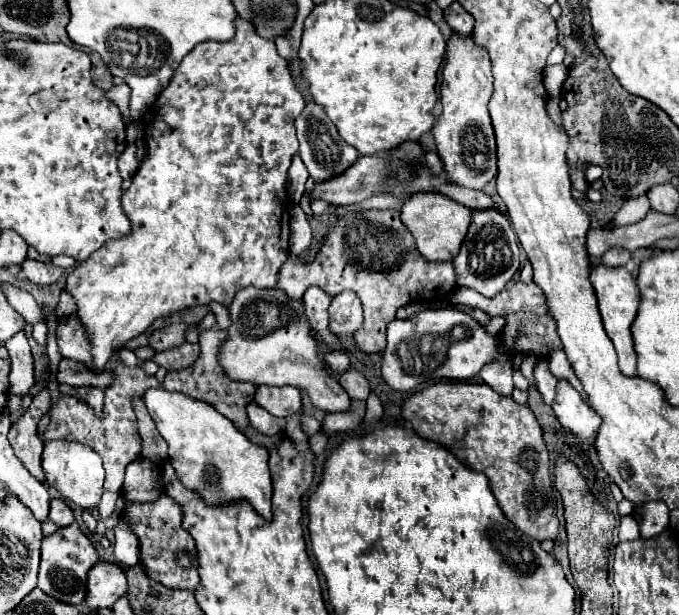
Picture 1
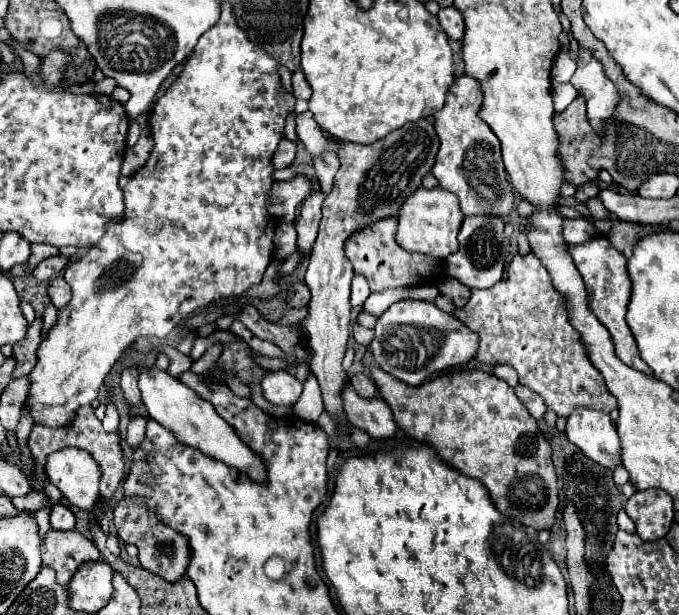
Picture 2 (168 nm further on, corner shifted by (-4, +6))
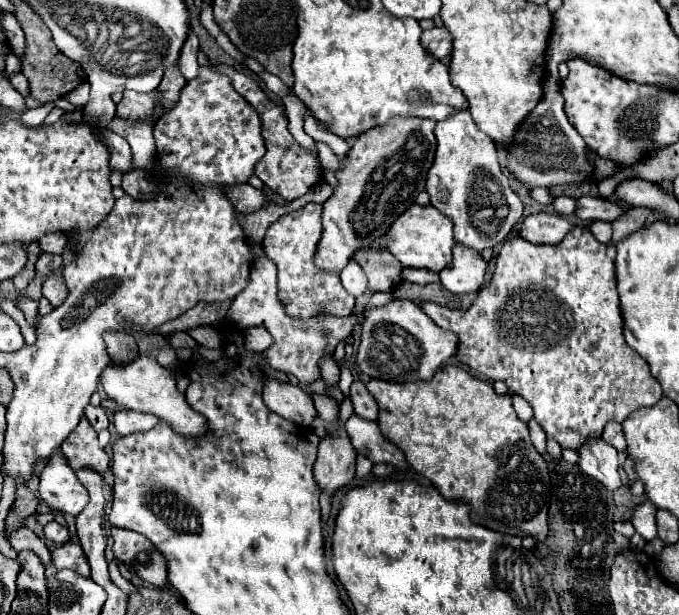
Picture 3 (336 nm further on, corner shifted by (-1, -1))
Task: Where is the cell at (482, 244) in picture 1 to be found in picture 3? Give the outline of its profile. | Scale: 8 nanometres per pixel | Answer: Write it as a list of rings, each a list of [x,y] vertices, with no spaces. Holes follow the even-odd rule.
[[[455,243],[453,261],[439,273],[439,277],[443,287],[451,293],[477,293],[485,283],[487,267],[489,265],[479,251]]]

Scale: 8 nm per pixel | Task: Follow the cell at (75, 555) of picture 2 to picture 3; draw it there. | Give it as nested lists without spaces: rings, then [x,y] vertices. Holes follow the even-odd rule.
[[[71,541],[59,545],[51,551],[51,563],[59,571],[61,569],[73,569],[73,571],[79,571],[81,575],[91,573],[91,567],[87,563],[87,557],[85,557],[83,549],[77,543],[71,543]]]

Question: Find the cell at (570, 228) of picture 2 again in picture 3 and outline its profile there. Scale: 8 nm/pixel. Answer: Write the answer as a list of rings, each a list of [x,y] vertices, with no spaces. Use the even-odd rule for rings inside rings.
[[[537,213],[523,219],[519,235],[531,243],[547,243],[555,245],[561,243],[567,233],[571,233],[573,223],[567,217]]]

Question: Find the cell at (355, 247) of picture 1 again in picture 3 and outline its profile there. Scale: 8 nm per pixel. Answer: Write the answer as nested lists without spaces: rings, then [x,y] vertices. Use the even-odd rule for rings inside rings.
[[[359,249],[353,257],[355,263],[361,265],[369,279],[369,291],[391,291],[401,283],[401,271],[403,265],[385,249]]]

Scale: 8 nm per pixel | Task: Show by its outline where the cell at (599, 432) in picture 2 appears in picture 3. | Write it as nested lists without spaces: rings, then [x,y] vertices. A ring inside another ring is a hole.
[[[589,437],[583,445],[579,445],[577,453],[583,473],[591,475],[611,491],[621,487],[621,479],[617,473],[619,453],[615,447],[605,443],[601,437]]]

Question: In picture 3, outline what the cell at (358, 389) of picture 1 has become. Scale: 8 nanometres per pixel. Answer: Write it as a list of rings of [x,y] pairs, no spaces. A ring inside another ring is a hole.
[[[353,381],[351,385],[351,401],[355,407],[355,413],[361,415],[363,419],[377,419],[377,403],[373,395],[367,391],[363,381]]]

